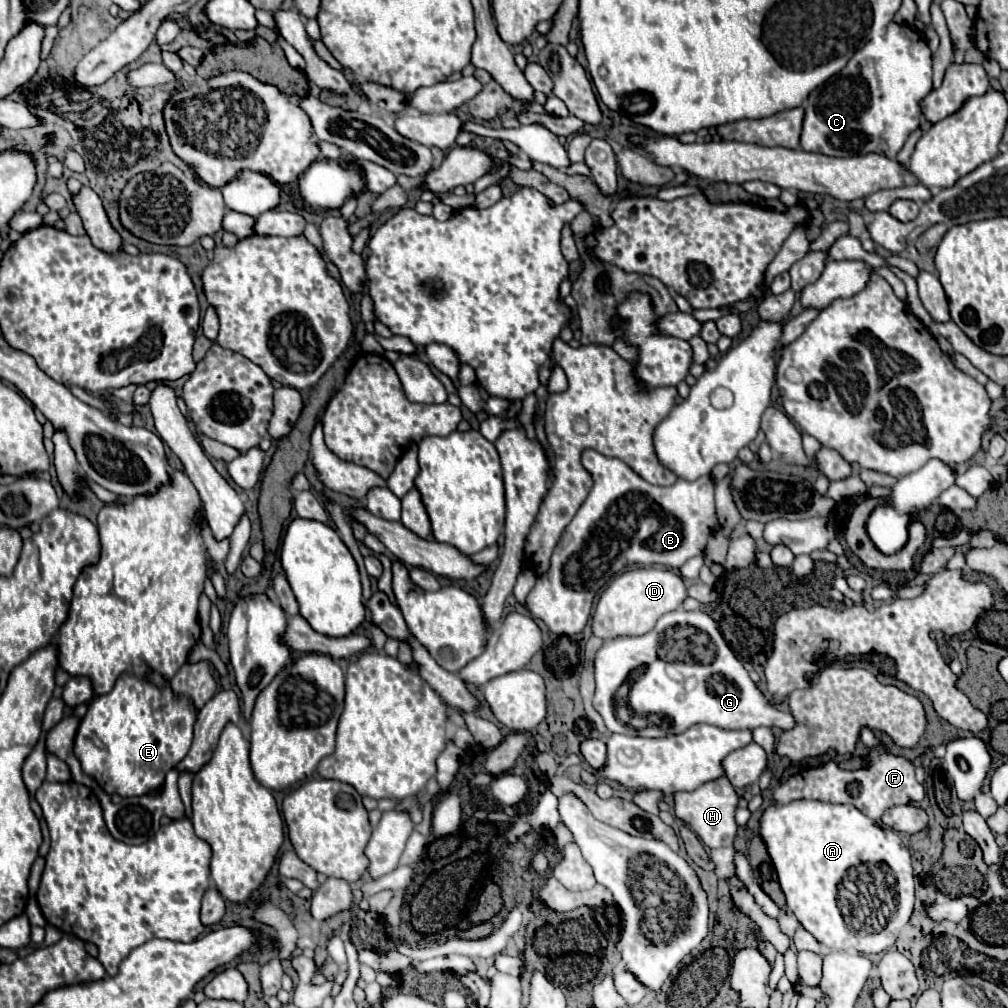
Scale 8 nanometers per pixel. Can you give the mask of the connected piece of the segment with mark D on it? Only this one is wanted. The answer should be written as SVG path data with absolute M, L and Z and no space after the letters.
M633 568L614 576L601 590L591 620L593 634L611 640L619 636L641 636L647 634L659 616L677 610L685 600L685 586L681 576L673 574L667 568Z

